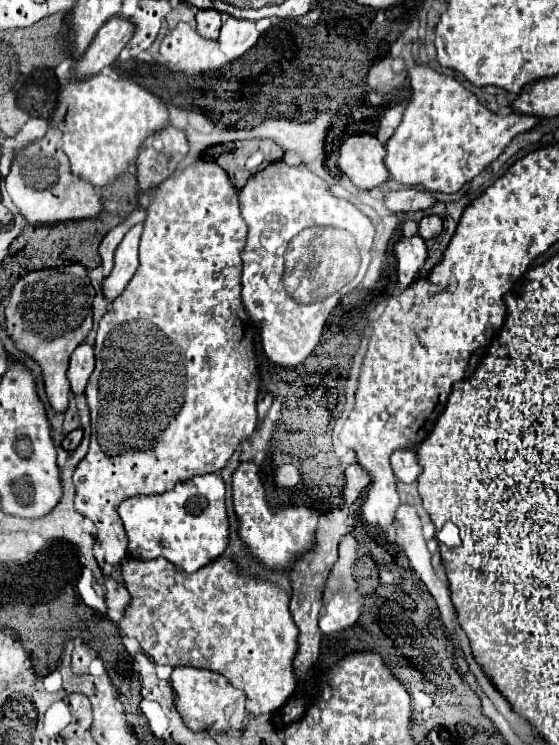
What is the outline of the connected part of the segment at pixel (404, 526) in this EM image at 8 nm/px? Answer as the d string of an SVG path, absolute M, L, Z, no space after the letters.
M403 504L403 506L397 508L395 530L397 530L395 544L411 560L413 570L421 576L427 590L435 598L447 630L455 636L455 610L453 610L453 604L451 604L451 598L449 598L449 588L437 578L437 574L431 568L431 554L429 554L425 538L421 534L421 520L419 520L413 506Z

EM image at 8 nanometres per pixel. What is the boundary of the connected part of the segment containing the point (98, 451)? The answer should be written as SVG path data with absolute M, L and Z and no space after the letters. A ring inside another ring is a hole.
M195 162L179 174L169 176L157 190L155 200L151 202L145 218L145 230L139 244L139 268L135 276L129 280L125 290L111 302L107 314L101 318L97 328L97 342L95 342L95 370L89 378L85 398L91 410L91 446L87 456L77 464L73 472L75 484L75 510L83 516L89 516L97 528L97 542L105 552L105 562L121 564L127 556L127 538L121 526L117 504L129 496L137 494L163 494L175 488L177 482L185 482L197 474L219 472L237 446L247 440L257 428L257 394L259 394L259 378L257 378L257 364L253 352L253 324L247 312L243 310L241 300L241 252L247 238L247 224L239 212L237 190L231 186L227 172L221 170L215 162Z

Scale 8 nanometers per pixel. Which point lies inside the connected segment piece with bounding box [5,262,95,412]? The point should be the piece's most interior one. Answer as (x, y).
(49, 313)

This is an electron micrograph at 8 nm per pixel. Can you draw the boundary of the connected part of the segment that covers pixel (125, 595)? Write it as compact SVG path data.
M105 578L105 604L107 604L107 610L109 610L109 616L111 620L119 622L123 612L127 610L127 604L131 602L131 594L127 592L125 586L121 586L119 582L115 582L113 578Z

